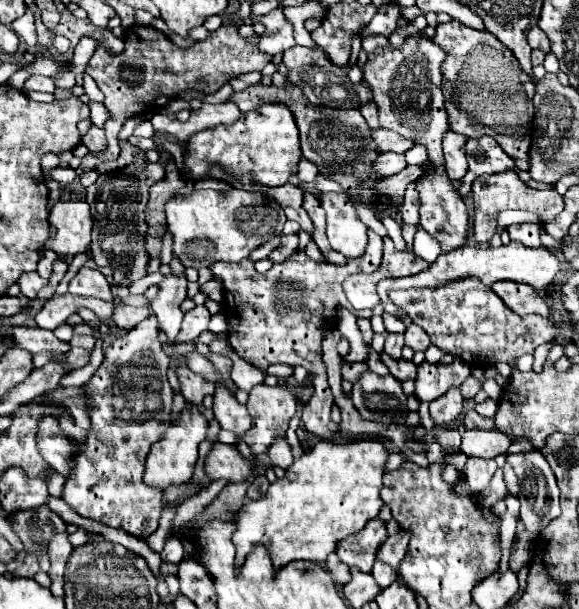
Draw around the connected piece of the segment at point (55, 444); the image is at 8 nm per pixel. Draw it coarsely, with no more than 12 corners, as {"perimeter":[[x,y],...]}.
{"perimeter":[[52,416],[38,420],[38,450],[68,476],[74,446]]}

